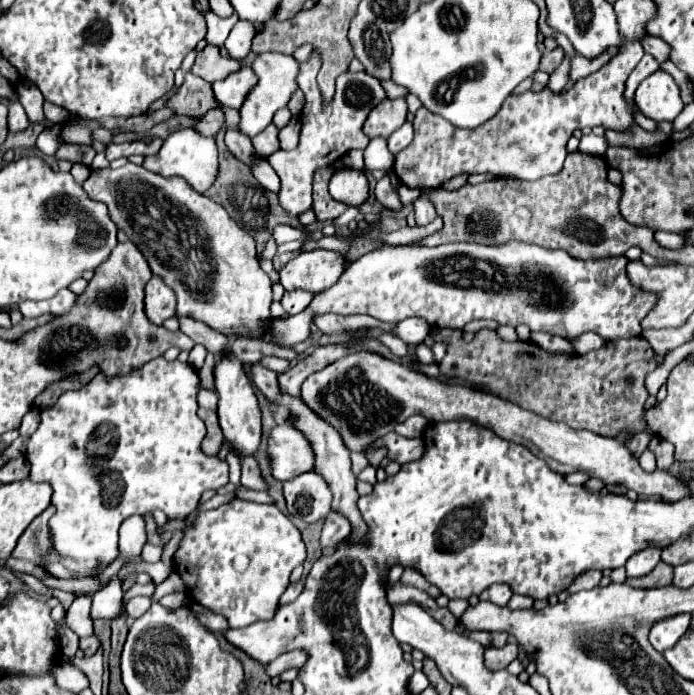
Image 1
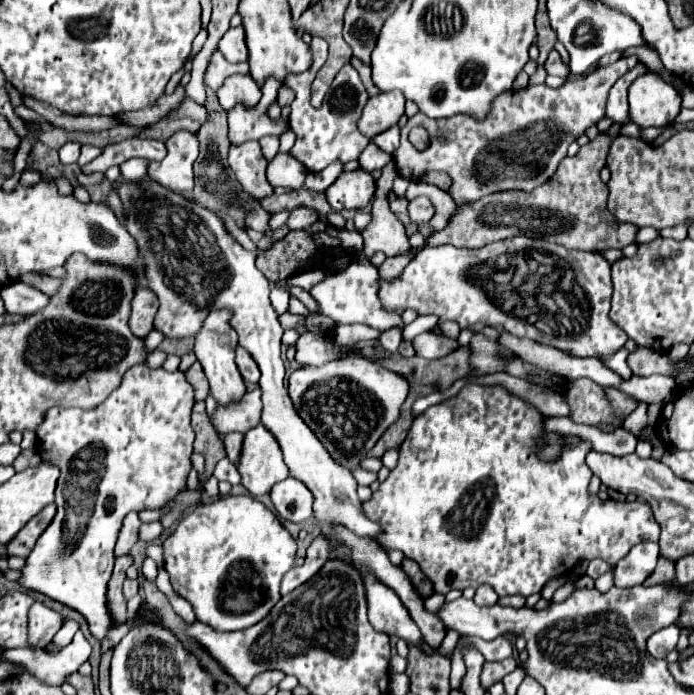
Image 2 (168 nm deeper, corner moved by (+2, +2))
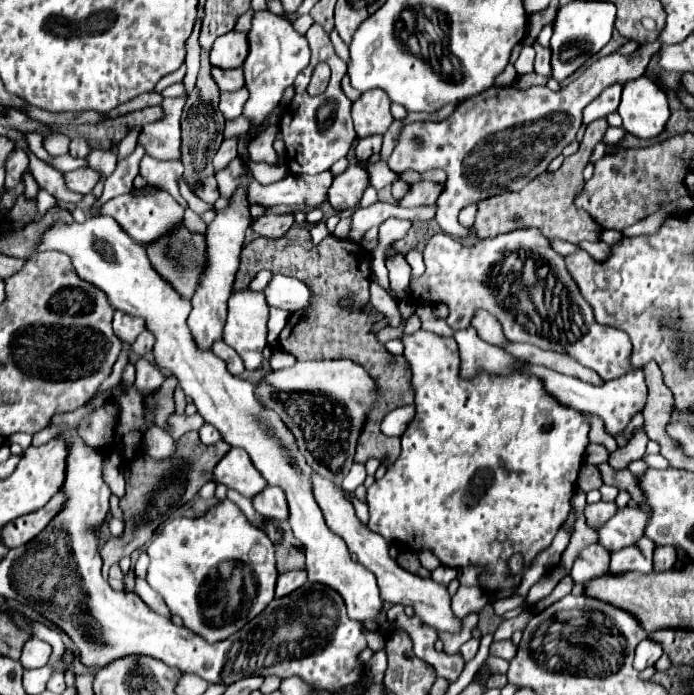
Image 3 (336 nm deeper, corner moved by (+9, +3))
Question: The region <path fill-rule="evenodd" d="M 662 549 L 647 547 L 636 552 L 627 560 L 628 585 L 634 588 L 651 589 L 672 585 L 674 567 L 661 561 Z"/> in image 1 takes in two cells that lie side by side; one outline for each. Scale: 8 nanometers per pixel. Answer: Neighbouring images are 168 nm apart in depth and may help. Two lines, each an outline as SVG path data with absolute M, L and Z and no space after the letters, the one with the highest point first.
M647 547L636 552L627 560L625 570L627 579L643 577L655 569L661 561L662 549Z
M659 561L651 573L640 577L627 579L626 583L634 588L651 589L672 585L674 578L674 567Z

